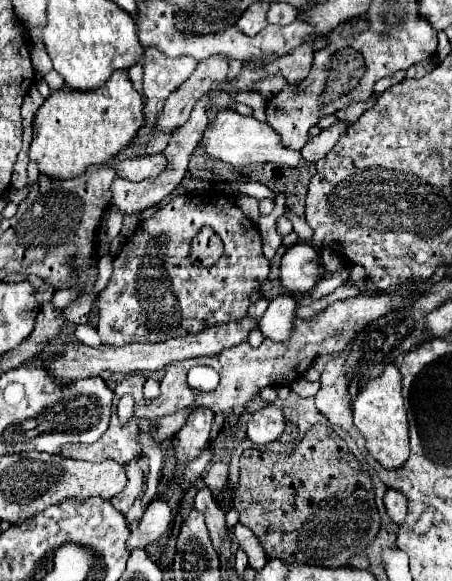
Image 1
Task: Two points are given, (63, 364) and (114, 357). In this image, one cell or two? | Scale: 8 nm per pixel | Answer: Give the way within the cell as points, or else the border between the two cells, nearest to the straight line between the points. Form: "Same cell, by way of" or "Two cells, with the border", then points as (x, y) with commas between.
Same cell, by way of (102, 363)

